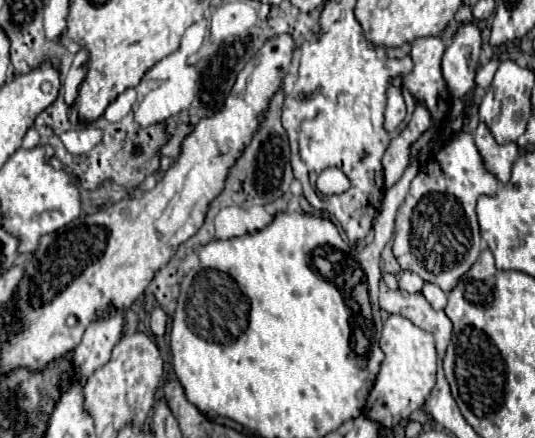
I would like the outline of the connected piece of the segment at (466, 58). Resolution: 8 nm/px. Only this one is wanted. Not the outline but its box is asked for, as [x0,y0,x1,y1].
[443,22,481,96]

